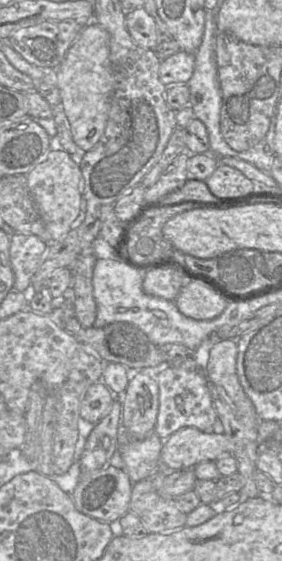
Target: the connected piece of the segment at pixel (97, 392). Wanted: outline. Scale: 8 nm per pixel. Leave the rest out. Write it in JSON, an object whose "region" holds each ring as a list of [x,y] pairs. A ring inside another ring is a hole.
{"region":[[[98,381],[87,389],[80,404],[80,416],[90,423],[97,424],[109,413],[113,402],[110,389],[103,381]]]}

